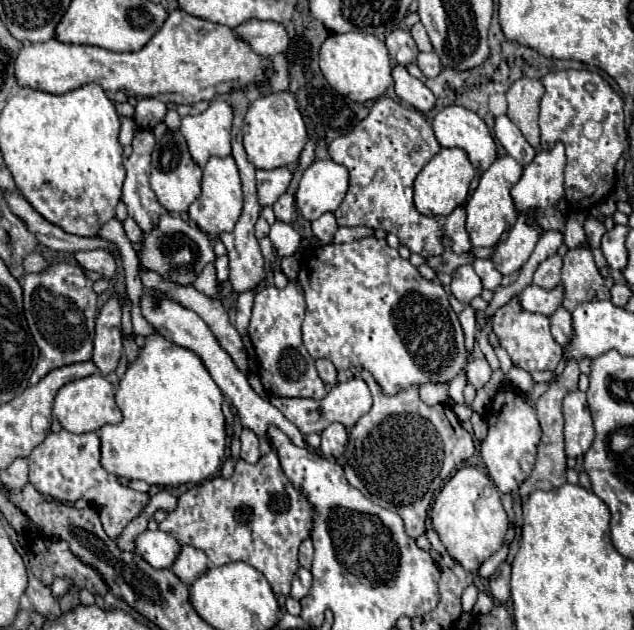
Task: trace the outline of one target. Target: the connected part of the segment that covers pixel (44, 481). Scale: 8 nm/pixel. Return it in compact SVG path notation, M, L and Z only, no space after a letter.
M61 430L59 434L49 432L47 438L33 448L29 454L29 482L43 494L51 496L63 504L75 504L79 498L85 498L89 504L101 506L101 524L109 538L117 538L121 530L141 512L141 506L147 502L147 494L125 488L117 482L117 476L103 470L99 462L99 436L95 432L89 434L73 434Z

